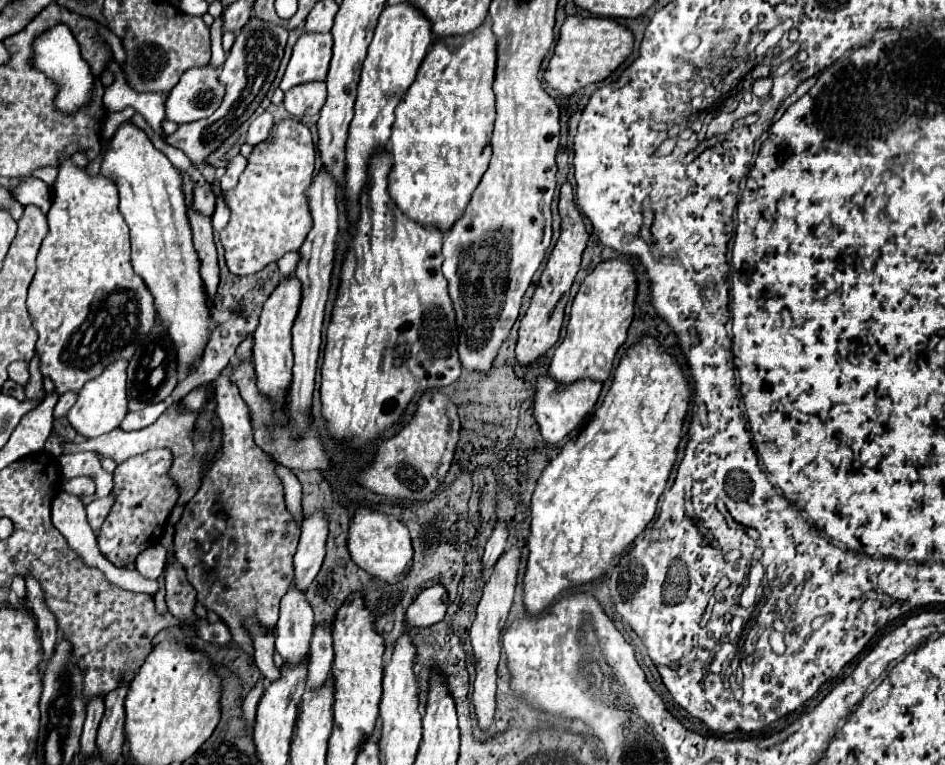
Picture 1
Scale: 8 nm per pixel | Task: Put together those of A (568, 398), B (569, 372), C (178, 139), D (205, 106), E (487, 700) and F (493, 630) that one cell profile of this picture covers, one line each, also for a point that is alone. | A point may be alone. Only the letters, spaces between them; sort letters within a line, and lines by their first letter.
A
B
C
D
E F

